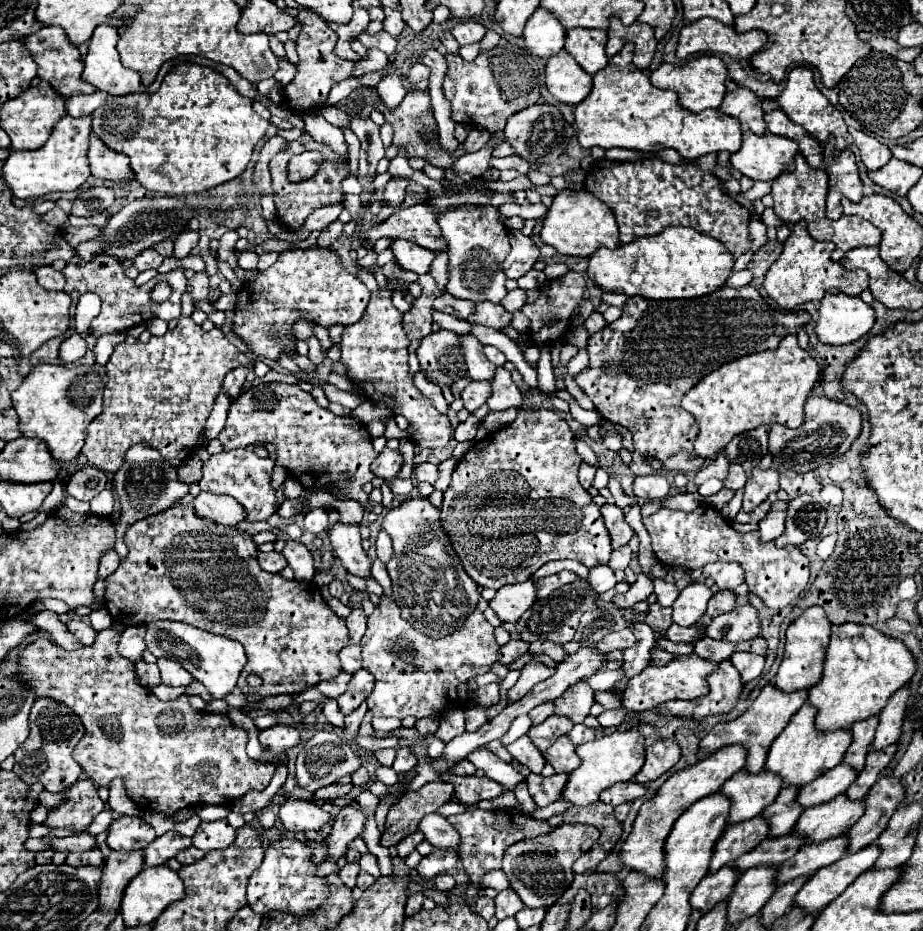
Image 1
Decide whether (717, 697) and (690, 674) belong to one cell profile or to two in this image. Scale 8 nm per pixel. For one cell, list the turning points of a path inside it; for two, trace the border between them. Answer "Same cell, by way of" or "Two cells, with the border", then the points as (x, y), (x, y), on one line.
Two cells, with the border (653, 709), (669, 701), (690, 701), (694, 700), (694, 698), (705, 696), (709, 692), (707, 679), (719, 671), (719, 663)

